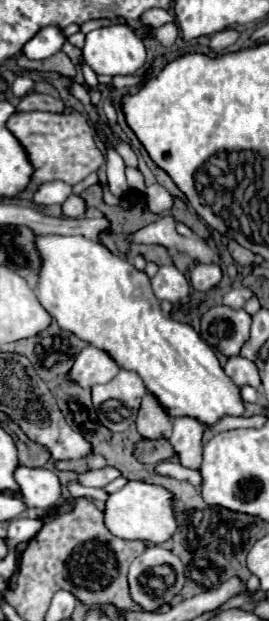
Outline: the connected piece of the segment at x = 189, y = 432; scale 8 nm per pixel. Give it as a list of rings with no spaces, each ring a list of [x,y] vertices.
[[[192,417],[174,419],[174,433],[170,437],[170,445],[174,447],[180,465],[184,465],[186,469],[200,469],[204,429],[206,427]]]

